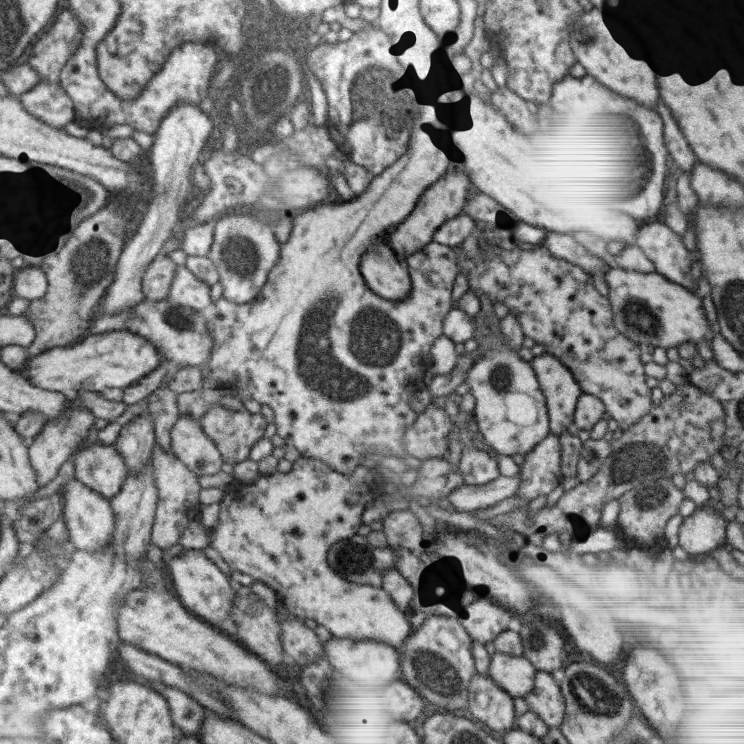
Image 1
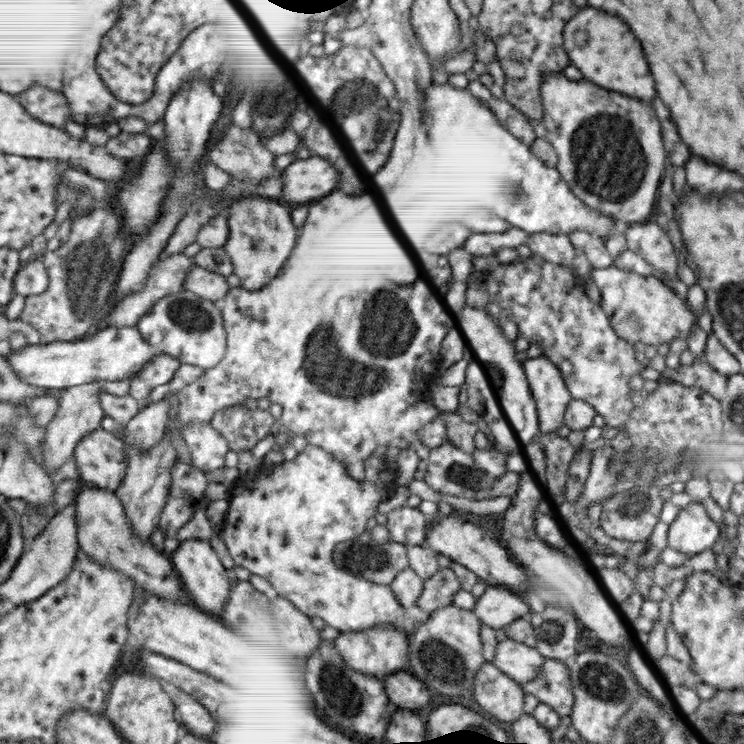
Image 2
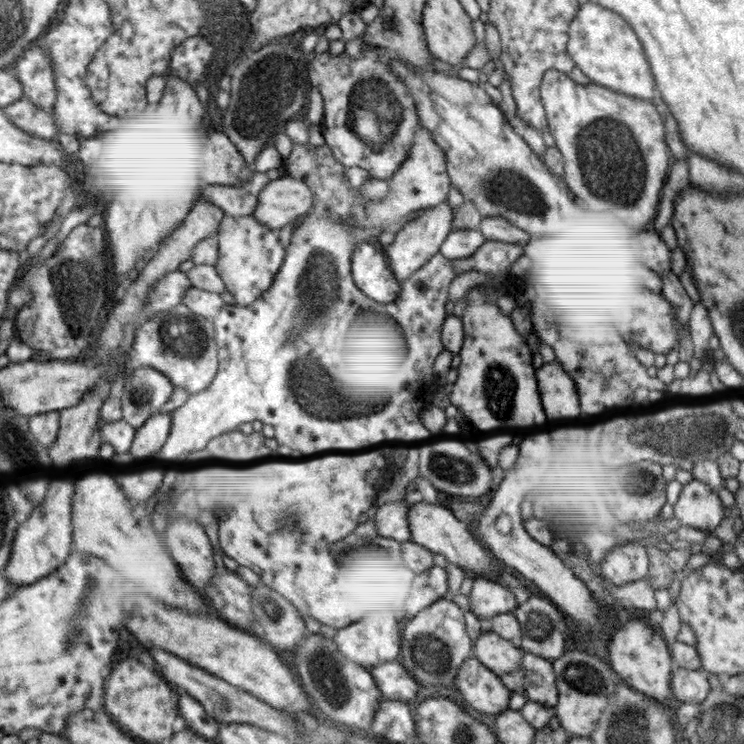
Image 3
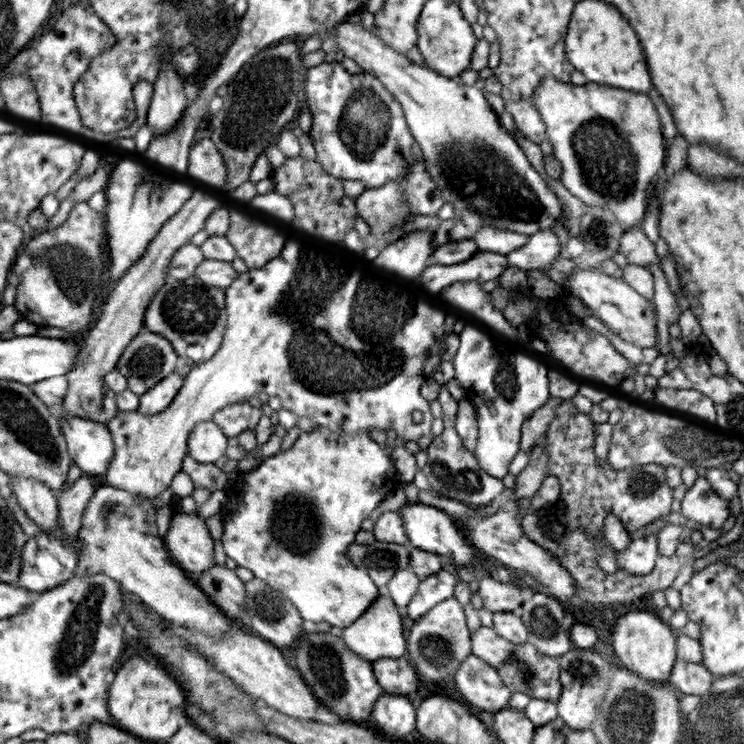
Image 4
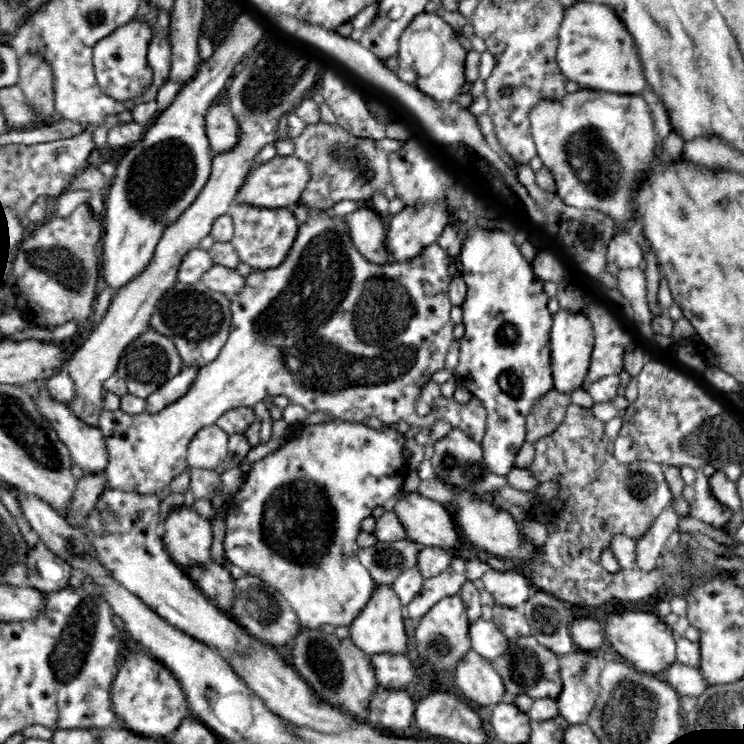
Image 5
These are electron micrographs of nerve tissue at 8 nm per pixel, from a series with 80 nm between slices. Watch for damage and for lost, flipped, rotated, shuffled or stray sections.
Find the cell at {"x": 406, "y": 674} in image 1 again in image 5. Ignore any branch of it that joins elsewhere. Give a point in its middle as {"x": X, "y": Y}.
{"x": 442, "y": 635}

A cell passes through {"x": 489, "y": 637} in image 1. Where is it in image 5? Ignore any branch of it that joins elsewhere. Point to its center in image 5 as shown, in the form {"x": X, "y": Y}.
{"x": 508, "y": 588}

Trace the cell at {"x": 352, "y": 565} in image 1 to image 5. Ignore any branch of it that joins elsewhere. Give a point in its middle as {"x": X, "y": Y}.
{"x": 385, "y": 561}

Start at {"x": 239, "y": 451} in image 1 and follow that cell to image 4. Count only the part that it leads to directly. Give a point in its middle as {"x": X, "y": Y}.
{"x": 233, "y": 420}

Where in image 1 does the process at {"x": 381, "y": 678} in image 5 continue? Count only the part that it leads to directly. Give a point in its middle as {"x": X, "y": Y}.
{"x": 401, "y": 704}

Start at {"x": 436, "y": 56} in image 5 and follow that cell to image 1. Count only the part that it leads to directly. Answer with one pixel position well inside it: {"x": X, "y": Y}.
{"x": 438, "y": 5}

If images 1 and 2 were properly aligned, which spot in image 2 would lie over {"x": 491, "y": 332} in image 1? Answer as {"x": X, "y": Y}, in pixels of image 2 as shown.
{"x": 481, "y": 339}

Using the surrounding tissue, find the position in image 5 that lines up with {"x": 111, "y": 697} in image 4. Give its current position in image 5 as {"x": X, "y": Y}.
{"x": 112, "y": 698}

